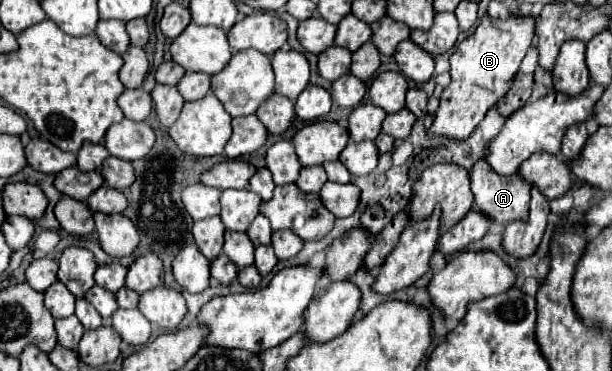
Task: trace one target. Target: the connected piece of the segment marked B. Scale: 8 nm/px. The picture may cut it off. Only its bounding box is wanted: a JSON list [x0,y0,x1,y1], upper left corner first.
[429,17,535,141]

